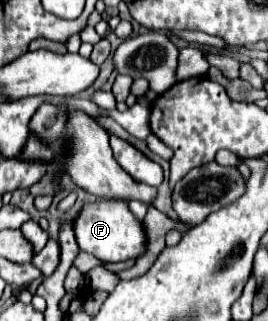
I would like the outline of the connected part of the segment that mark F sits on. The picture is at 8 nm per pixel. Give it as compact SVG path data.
M96 199L80 211L80 215L74 221L74 231L76 239L82 251L98 257L100 261L128 261L128 259L138 259L140 255L146 253L148 247L148 237L142 221L138 221L132 211L128 209L126 201L104 201Z

